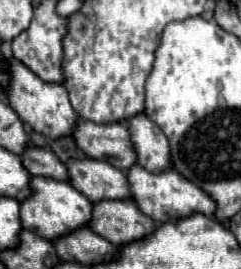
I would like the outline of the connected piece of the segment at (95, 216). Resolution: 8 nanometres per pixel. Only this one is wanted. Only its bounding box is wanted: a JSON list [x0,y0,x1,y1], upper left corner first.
[88,200,154,246]

